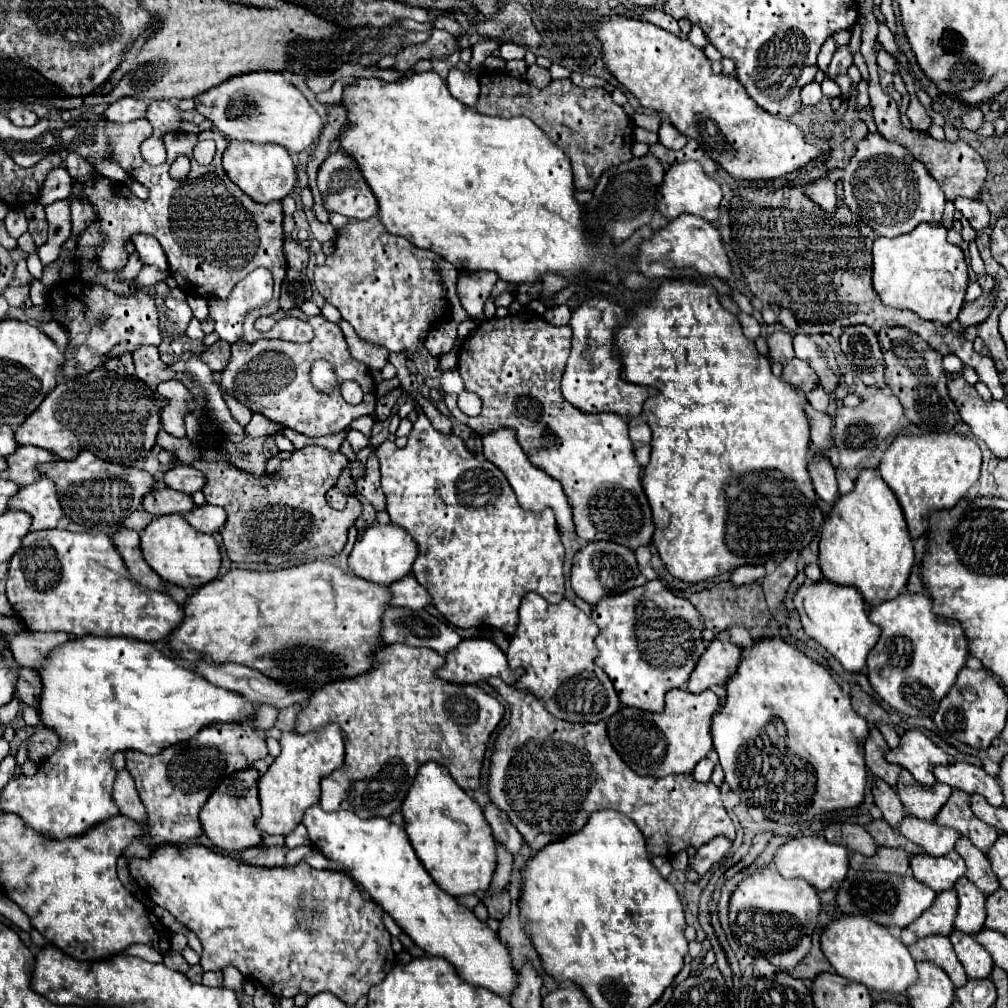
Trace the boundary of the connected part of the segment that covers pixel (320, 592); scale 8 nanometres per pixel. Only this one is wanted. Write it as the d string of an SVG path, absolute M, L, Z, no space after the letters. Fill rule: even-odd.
M315 560L285 570L253 572L231 570L221 578L197 588L185 602L185 620L171 632L169 646L181 658L197 662L205 656L211 662L235 662L259 670L271 680L299 690L315 692L319 686L355 678L373 668L375 652L383 646L383 614L391 608L391 590L371 584L359 576L345 574L327 560Z

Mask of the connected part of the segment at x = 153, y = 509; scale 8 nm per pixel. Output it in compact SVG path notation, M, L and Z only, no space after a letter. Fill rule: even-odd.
M165 488L165 490L153 490L143 498L143 508L153 516L163 514L183 514L195 508L195 502L189 494Z

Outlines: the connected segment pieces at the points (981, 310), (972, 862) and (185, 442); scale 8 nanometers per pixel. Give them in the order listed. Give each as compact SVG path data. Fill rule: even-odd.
M995 290L989 296L981 296L975 302L963 304L957 320L961 322L963 328L969 328L973 324L979 324L979 322L983 322L989 316L989 312L993 308L993 302L995 302Z
M959 838L955 844L955 850L961 854L961 858L967 864L967 878L987 896L991 892L995 892L999 888L999 880L991 868L989 858L985 856L985 852L981 852L979 848L975 848L967 838Z
M165 430L159 432L157 444L163 446L165 450L173 452L173 454L177 456L177 460L183 462L183 464L193 464L195 460L201 458L199 448L197 448L189 438L177 438L177 436L173 436L173 434L167 434Z

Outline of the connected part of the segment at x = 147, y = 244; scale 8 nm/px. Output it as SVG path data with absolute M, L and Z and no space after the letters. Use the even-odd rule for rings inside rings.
M137 234L137 236L133 236L133 244L135 244L137 254L139 254L139 258L141 258L141 262L145 266L155 266L161 272L169 270L167 258L165 258L165 254L163 254L161 244L157 242L157 238L145 236L145 234Z

